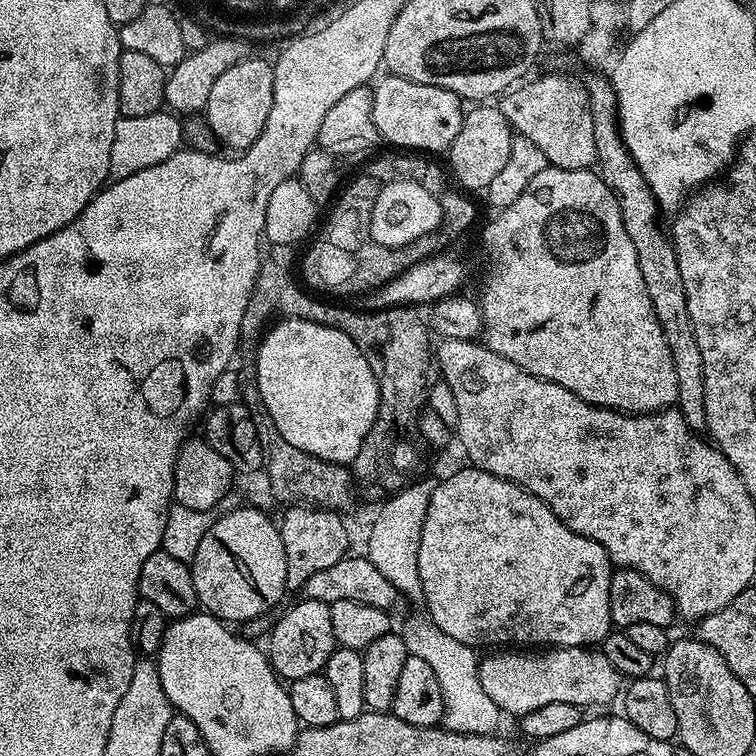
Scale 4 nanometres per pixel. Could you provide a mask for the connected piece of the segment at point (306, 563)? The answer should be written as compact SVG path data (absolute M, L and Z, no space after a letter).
M292 506L284 517L279 517L278 527L282 546L286 550L286 582L289 589L303 589L314 574L334 566L342 557L349 555L348 528L339 512L327 512L324 508Z

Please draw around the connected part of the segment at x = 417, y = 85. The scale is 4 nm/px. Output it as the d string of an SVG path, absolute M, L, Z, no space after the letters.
M385 75L385 80L377 79L372 88L374 98L374 126L378 126L381 141L395 146L400 150L415 150L420 154L443 153L458 138L458 130L462 130L465 105L459 96L455 96L450 90L442 90L442 86L426 86L422 82L410 82L401 76Z

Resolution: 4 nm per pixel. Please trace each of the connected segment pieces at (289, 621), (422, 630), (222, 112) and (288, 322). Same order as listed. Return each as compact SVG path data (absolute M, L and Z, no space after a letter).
M297 600L293 608L288 608L281 614L280 621L272 628L272 637L266 643L272 669L277 676L288 682L323 673L330 654L338 647L328 605L317 600Z
M412 624L402 632L409 656L422 658L434 670L438 678L438 686L442 686L442 702L444 703L443 727L449 732L462 734L482 734L490 736L501 731L500 718L502 711L486 694L479 682L477 649L450 638L450 634L442 634L435 624Z
M249 58L230 66L220 75L210 89L210 98L203 115L208 116L208 128L225 144L228 150L243 150L251 146L262 134L270 118L270 106L274 102L273 65L264 60Z
M284 318L279 322L273 323L263 333L258 347L260 349L256 352L256 388L260 391L260 400L264 403L264 408L268 411L268 416L272 419L272 424L276 427L277 434L280 435L279 439L290 446L298 446L298 450L302 450L319 460L345 466L351 465L358 452L365 447L364 439L369 439L376 421L376 415L380 409L380 387L374 378L374 370L370 370L370 362L366 362L362 350L358 350L358 346L354 346L354 338L350 338L350 334L342 334L342 330L331 328L325 324L310 322L309 320Z

